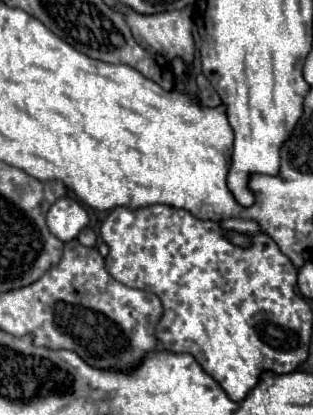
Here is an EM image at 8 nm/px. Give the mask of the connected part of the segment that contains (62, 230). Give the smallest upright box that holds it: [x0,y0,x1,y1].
[46,197,88,241]

